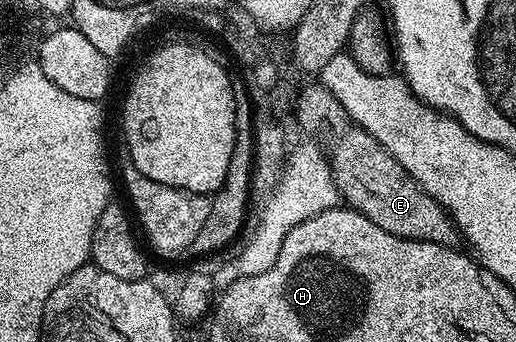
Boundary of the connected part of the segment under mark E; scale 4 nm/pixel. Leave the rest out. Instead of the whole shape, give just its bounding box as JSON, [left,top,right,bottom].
[295,83,461,246]

